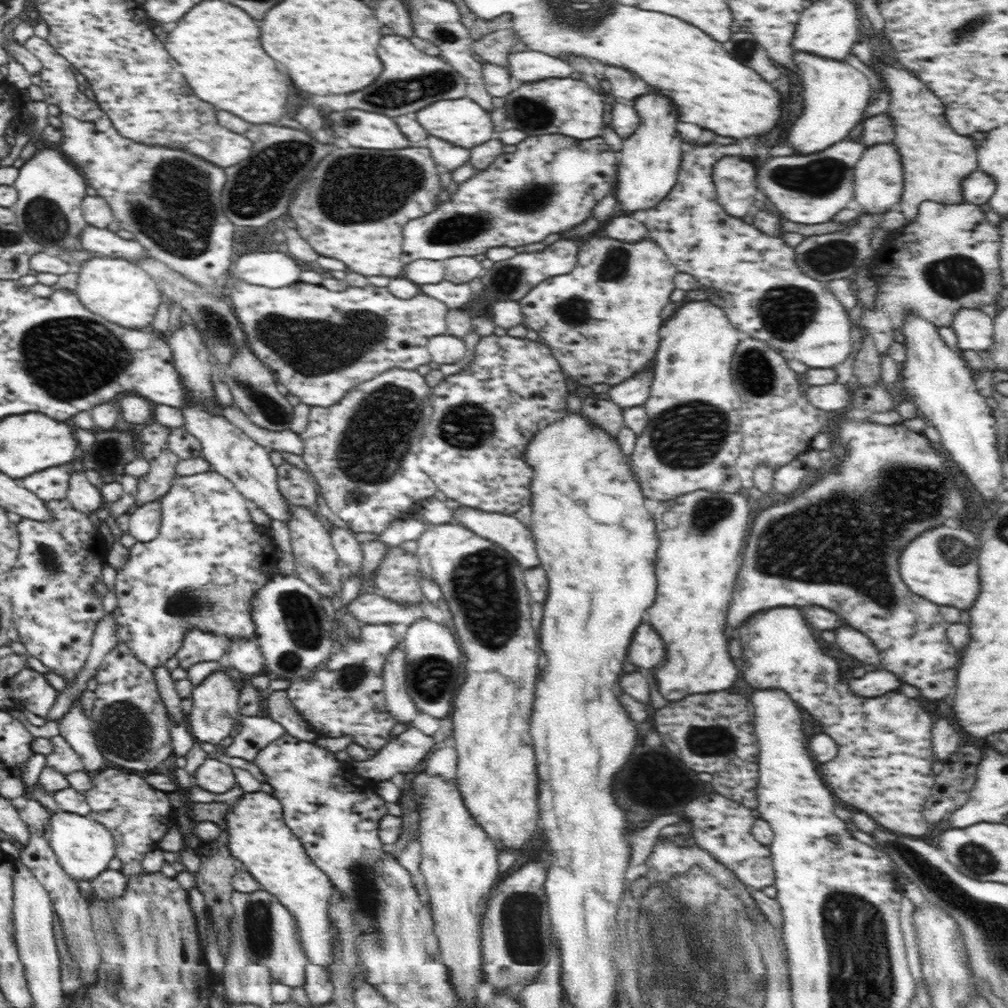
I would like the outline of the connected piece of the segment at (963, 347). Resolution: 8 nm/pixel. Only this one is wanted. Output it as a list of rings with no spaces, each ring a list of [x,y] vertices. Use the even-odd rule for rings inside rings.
[[[979,308],[958,309],[950,326],[958,337],[958,351],[990,351],[989,346],[994,340],[994,321]]]

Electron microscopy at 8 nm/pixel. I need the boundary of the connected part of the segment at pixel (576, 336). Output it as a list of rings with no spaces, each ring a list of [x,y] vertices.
[[[598,234],[596,237],[582,242],[580,250],[578,250],[576,266],[572,268],[570,274],[553,276],[539,282],[519,300],[521,311],[523,312],[523,325],[528,329],[535,330],[540,334],[540,338],[546,340],[546,345],[552,355],[558,359],[560,367],[562,367],[567,376],[574,378],[575,382],[587,387],[592,387],[594,384],[607,384],[610,387],[614,387],[624,383],[624,380],[627,380],[630,376],[635,376],[638,372],[644,372],[655,361],[661,340],[659,336],[660,326],[663,327],[666,323],[666,320],[662,320],[662,310],[670,302],[670,294],[676,288],[674,282],[677,274],[677,268],[668,260],[665,252],[651,238],[647,237],[644,240],[640,240],[640,242],[630,244],[629,242],[614,241],[609,237],[604,237],[603,234]]]

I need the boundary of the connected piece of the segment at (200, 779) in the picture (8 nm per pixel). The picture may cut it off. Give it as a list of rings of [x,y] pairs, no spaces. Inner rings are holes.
[[[207,758],[198,767],[194,776],[196,776],[196,785],[216,794],[228,792],[234,788],[234,784],[237,784],[232,767],[221,758]]]

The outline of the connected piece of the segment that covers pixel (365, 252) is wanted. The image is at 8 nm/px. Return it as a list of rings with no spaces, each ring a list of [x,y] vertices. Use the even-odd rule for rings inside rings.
[[[338,148],[320,160],[320,164],[310,172],[310,178],[296,190],[288,206],[288,216],[296,224],[302,238],[318,254],[342,260],[352,272],[366,277],[402,276],[403,226],[436,210],[438,193],[442,188],[437,165],[430,156],[429,148],[398,148],[396,152]]]

